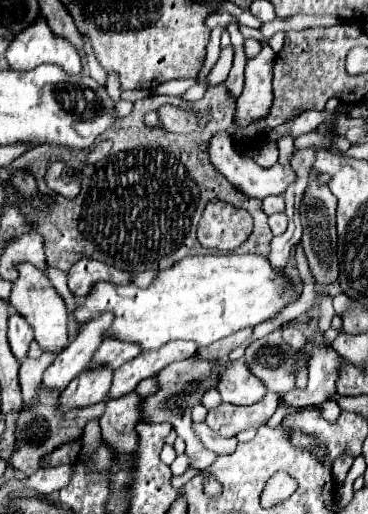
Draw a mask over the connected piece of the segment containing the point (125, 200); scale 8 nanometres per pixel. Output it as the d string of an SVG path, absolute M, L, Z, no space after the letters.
M217 85L217 87L209 87L205 97L197 103L187 103L185 105L177 105L185 111L193 111L197 115L199 121L199 131L193 131L187 139L187 135L173 135L169 137L169 141L161 141L165 147L149 147L149 129L143 125L143 115L149 109L161 107L165 101L165 95L153 95L149 99L141 99L135 101L133 111L119 121L117 125L113 125L111 129L107 129L101 137L103 139L111 139L113 141L113 149L109 153L109 157L101 159L95 165L89 165L87 169L81 171L81 193L79 197L75 197L73 201L65 199L65 197L53 197L53 205L51 211L43 213L39 209L35 209L31 203L23 205L25 217L27 221L33 225L33 231L39 233L43 237L43 245L45 245L45 255L47 255L47 263L53 267L59 267L61 271L69 271L71 263L79 261L81 257L89 257L89 259L97 259L103 263L109 263L113 267L119 267L123 271L129 273L137 273L137 271L161 271L171 267L175 261L189 257L189 255L205 255L205 253L215 253L211 249L203 249L195 237L199 219L203 215L205 205L209 203L209 199L229 199L231 205L235 207L243 207L251 213L255 227L253 233L249 235L249 239L241 245L241 253L257 253L263 257L269 257L269 243L273 239L271 229L267 225L267 215L263 213L261 201L259 199L245 199L243 195L239 197L239 193L231 191L231 185L227 183L227 179L223 179L223 175L219 175L215 171L215 167L209 161L207 155L207 143L211 139L213 133L217 131L225 131L227 127L231 127L233 115L235 115L235 101L227 95L225 85Z

